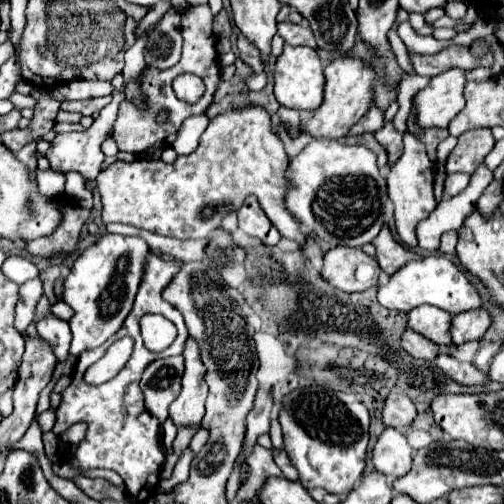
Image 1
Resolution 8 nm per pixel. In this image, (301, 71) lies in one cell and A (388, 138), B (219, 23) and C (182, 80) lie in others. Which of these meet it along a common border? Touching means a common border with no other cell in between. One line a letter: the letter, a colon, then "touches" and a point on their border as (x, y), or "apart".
A: apart
B: apart
C: apart

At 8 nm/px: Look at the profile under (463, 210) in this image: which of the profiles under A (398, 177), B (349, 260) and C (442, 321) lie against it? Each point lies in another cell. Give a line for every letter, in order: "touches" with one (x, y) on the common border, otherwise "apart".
A: touches (419, 223)
B: apart
C: apart

